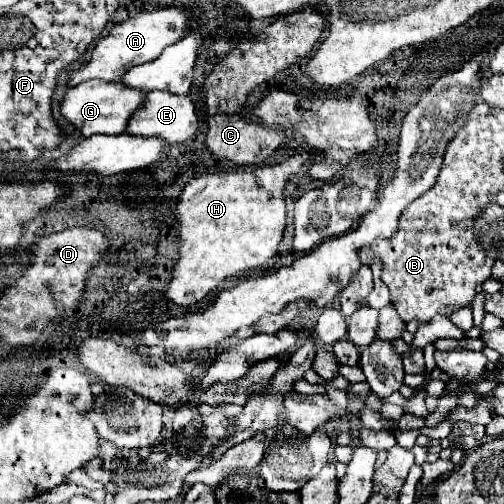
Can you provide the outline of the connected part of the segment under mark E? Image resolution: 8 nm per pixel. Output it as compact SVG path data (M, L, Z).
M150 91L146 95L146 105L132 113L124 133L130 133L134 137L138 135L140 137L162 137L162 141L166 141L168 145L174 145L174 143L184 143L192 139L196 131L198 131L198 117L194 111L194 99L190 95L178 97L178 95L170 95L162 91Z

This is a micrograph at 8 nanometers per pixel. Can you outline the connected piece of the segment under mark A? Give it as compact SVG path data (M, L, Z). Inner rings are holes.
M182 7L160 9L152 13L140 13L120 25L114 25L106 37L102 37L92 49L92 57L86 59L76 71L68 73L68 87L74 87L82 81L102 79L102 81L120 81L124 73L140 63L156 59L164 47L182 39L188 31L188 17Z

